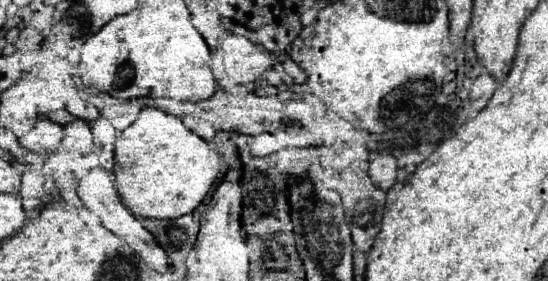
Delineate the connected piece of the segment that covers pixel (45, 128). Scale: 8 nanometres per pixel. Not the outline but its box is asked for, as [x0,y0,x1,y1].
[20,116,64,152]

